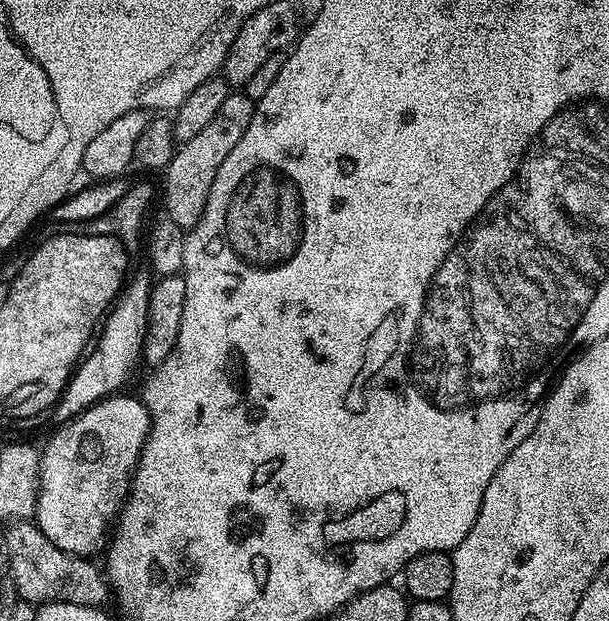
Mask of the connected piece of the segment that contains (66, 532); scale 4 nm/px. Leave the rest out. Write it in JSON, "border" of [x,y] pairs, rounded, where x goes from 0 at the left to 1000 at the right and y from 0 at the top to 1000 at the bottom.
{"border":[[[205,634],[159,644],[99,683],[66,721],[57,841],[84,878],[113,894],[153,897],[174,879],[182,844],[212,794],[218,754],[245,700],[245,660],[227,638]]]}

